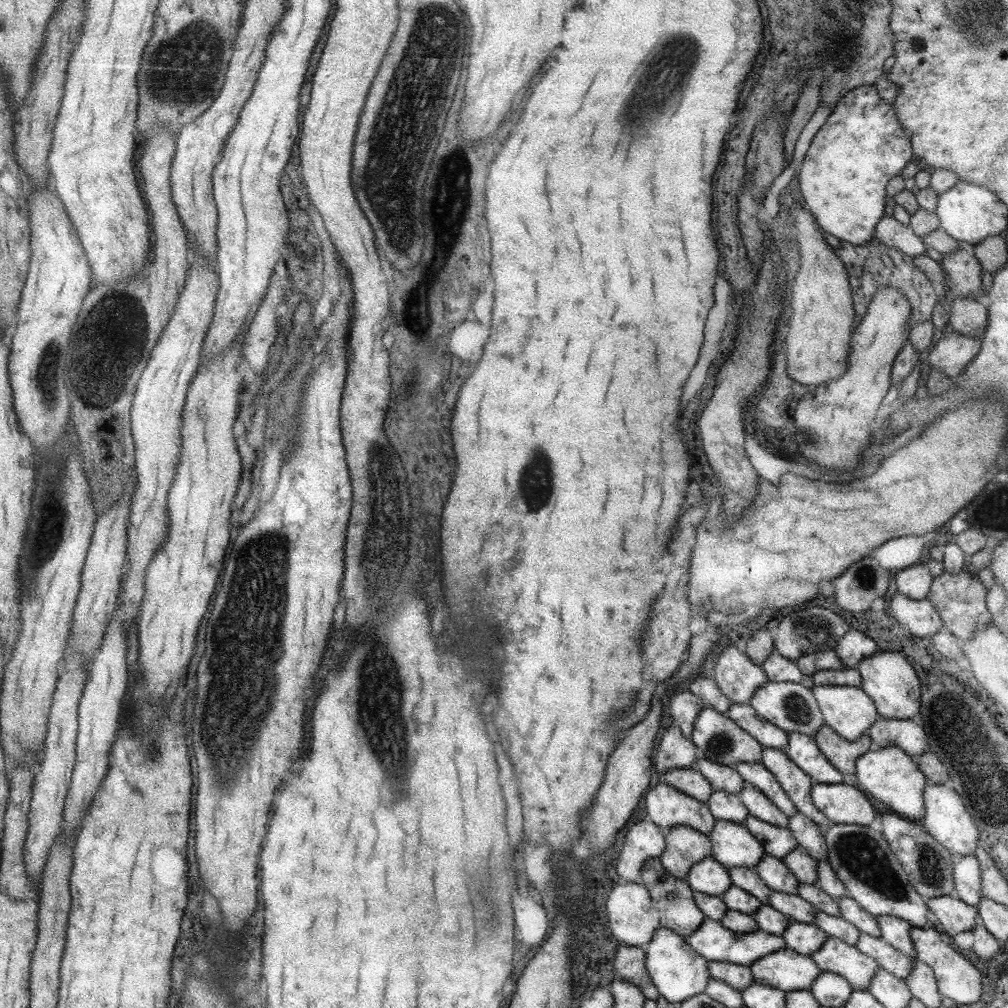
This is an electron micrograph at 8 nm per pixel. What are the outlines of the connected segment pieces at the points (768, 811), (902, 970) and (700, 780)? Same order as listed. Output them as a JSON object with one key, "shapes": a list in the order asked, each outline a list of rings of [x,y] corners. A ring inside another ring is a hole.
{"shapes":[[[[744,782],[743,788],[737,794],[741,804],[748,810],[748,814],[767,824],[774,824],[781,828],[788,828],[788,816],[777,809],[762,792],[755,786]]],[[[860,933],[854,947],[865,956],[874,958],[883,970],[903,981],[914,965],[914,959],[905,956],[890,944],[887,944],[881,937],[877,938]]],[[[672,768],[661,774],[661,776],[663,782],[676,788],[679,792],[683,792],[703,804],[707,803],[712,786],[700,772],[697,772],[697,769]]]]}

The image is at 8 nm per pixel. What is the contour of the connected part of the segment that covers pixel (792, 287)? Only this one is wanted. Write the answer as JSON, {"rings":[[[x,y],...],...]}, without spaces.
{"rings":[[[795,204],[791,207],[789,225],[796,232],[799,270],[786,289],[790,317],[783,347],[787,376],[810,388],[842,375],[847,366],[848,342],[855,328],[847,273],[815,224],[806,208]]]}

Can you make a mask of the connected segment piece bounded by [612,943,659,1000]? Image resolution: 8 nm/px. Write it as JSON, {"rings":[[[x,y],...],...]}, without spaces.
{"rings":[[[618,944],[612,966],[618,978],[634,984],[646,999],[659,998],[658,990],[653,986],[646,971],[642,947]]]}

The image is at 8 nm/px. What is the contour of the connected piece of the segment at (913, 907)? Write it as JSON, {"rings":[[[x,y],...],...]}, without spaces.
{"rings":[[[834,824],[823,831],[828,860],[837,878],[844,884],[848,897],[852,898],[874,917],[887,915],[906,920],[914,927],[922,927],[927,922],[927,906],[917,894],[908,876],[899,864],[885,837],[860,824]]]}

